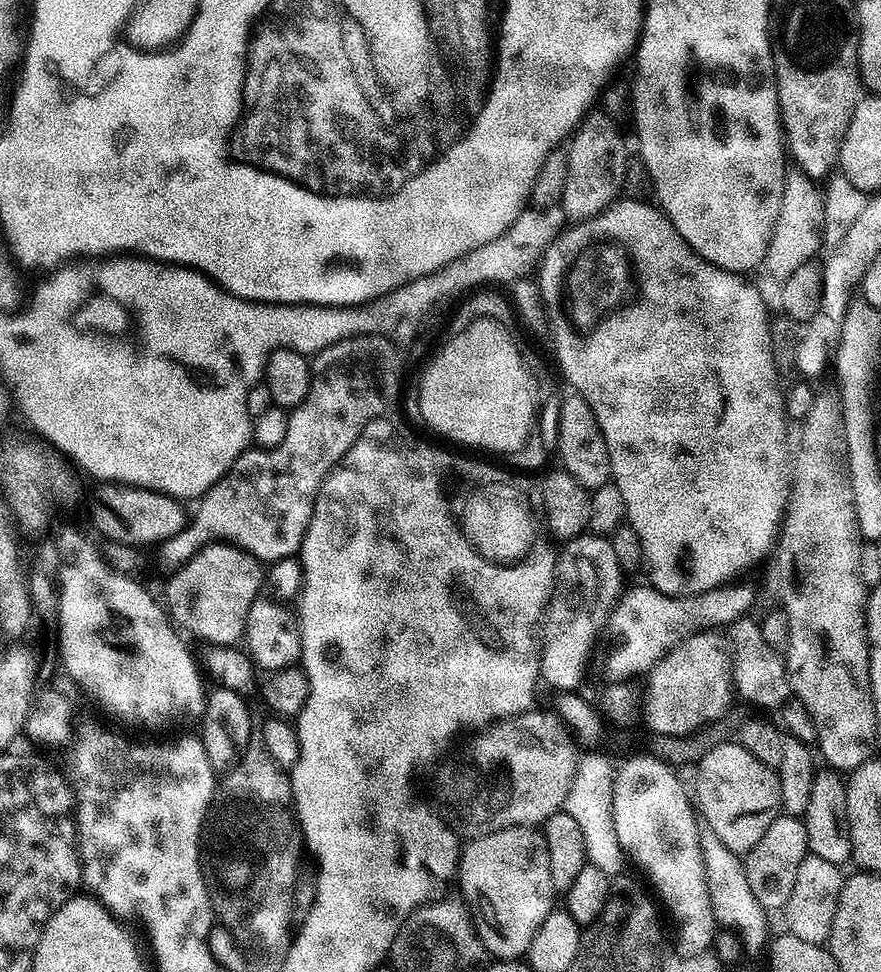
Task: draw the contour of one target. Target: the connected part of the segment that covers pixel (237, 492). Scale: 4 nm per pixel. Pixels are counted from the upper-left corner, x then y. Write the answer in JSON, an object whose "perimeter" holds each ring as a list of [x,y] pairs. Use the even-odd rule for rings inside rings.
{"perimeter":[[[348,336],[345,340],[340,340],[336,344],[330,345],[326,350],[322,350],[311,357],[312,381],[310,382],[310,390],[302,403],[300,403],[297,408],[291,409],[288,417],[288,425],[286,426],[286,438],[273,448],[249,447],[248,451],[243,452],[243,454],[232,463],[228,473],[218,482],[214,482],[214,486],[210,486],[210,490],[206,490],[203,496],[199,497],[198,503],[195,505],[195,507],[197,506],[196,513],[194,513],[193,516],[191,513],[190,522],[185,523],[184,529],[178,534],[174,534],[169,540],[163,541],[163,543],[159,545],[158,551],[160,551],[160,560],[168,567],[168,570],[181,568],[182,565],[194,558],[194,556],[208,544],[219,544],[221,542],[241,548],[242,551],[248,552],[253,558],[261,562],[275,562],[277,560],[286,560],[295,557],[297,553],[299,553],[302,542],[304,541],[304,535],[306,534],[308,523],[310,522],[312,511],[314,510],[314,502],[316,501],[316,496],[320,492],[322,482],[329,476],[333,468],[340,463],[340,459],[350,450],[350,446],[354,446],[358,434],[362,434],[362,430],[366,425],[372,420],[381,419],[381,417],[387,413],[384,411],[399,398],[400,367],[404,364],[403,358],[400,357],[400,352],[401,349],[398,345],[388,339],[387,336]]]}

